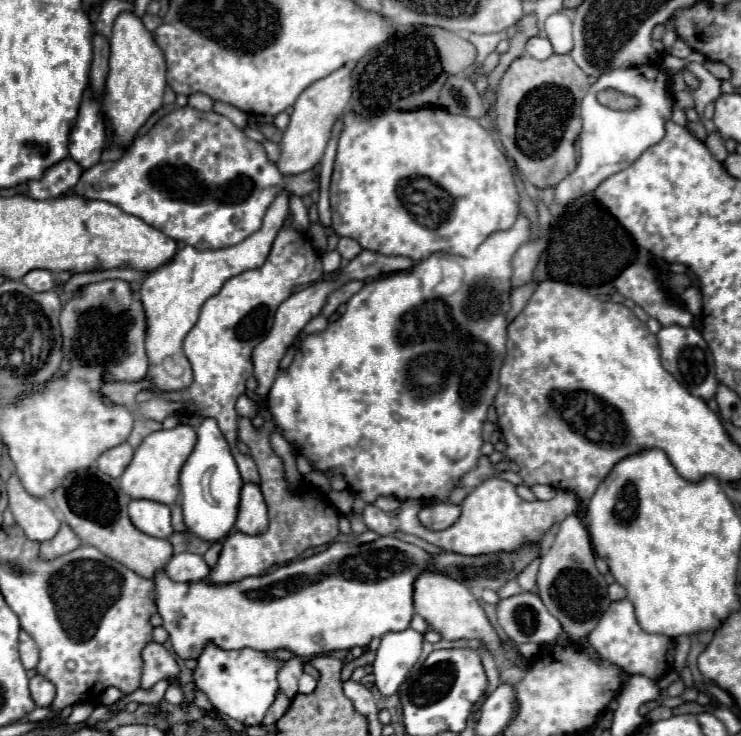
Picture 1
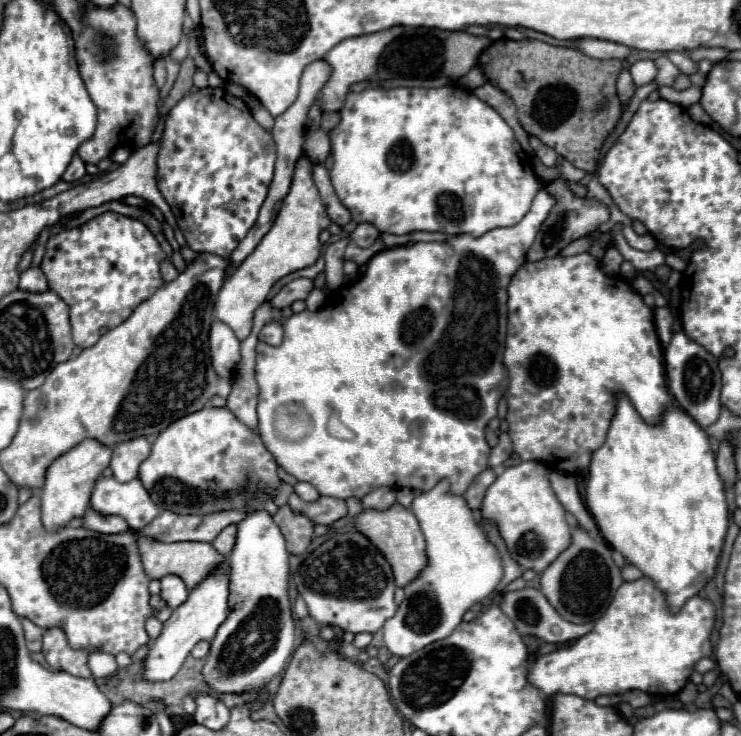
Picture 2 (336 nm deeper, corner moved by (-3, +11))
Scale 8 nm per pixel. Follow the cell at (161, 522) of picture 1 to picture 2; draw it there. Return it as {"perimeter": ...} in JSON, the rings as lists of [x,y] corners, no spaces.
{"perimeter":[[[101,476],[91,496],[91,508],[121,516],[131,530],[143,530],[159,514],[157,504],[139,478],[121,484],[115,478]]]}

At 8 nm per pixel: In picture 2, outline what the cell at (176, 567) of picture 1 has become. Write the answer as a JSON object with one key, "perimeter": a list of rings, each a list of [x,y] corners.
{"perimeter":[[[169,574],[161,578],[161,598],[167,602],[169,608],[177,608],[179,604],[183,604],[187,600],[187,594],[189,590],[179,576]]]}

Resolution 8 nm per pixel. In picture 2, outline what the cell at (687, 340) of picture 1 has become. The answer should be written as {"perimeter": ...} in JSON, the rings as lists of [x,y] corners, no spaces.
{"perimeter":[[[681,330],[673,334],[671,344],[665,348],[665,370],[667,370],[669,388],[677,404],[689,416],[693,416],[699,422],[699,426],[707,428],[709,424],[713,424],[719,418],[719,410],[721,410],[721,404],[719,404],[721,376],[717,368],[717,358]]]}

